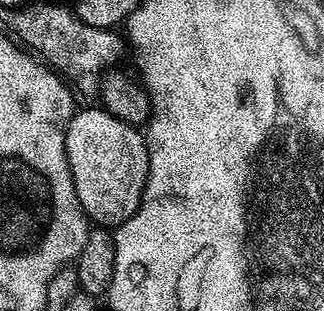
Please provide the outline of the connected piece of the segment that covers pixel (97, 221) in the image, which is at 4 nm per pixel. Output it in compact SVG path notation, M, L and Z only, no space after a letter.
M100 106L74 111L73 119L65 132L65 153L71 170L71 178L75 182L75 194L79 194L79 202L85 215L94 225L105 230L116 229L118 224L127 222L137 212L141 205L141 195L145 189L149 175L149 150L147 140L141 136L134 125L115 118L110 112Z

